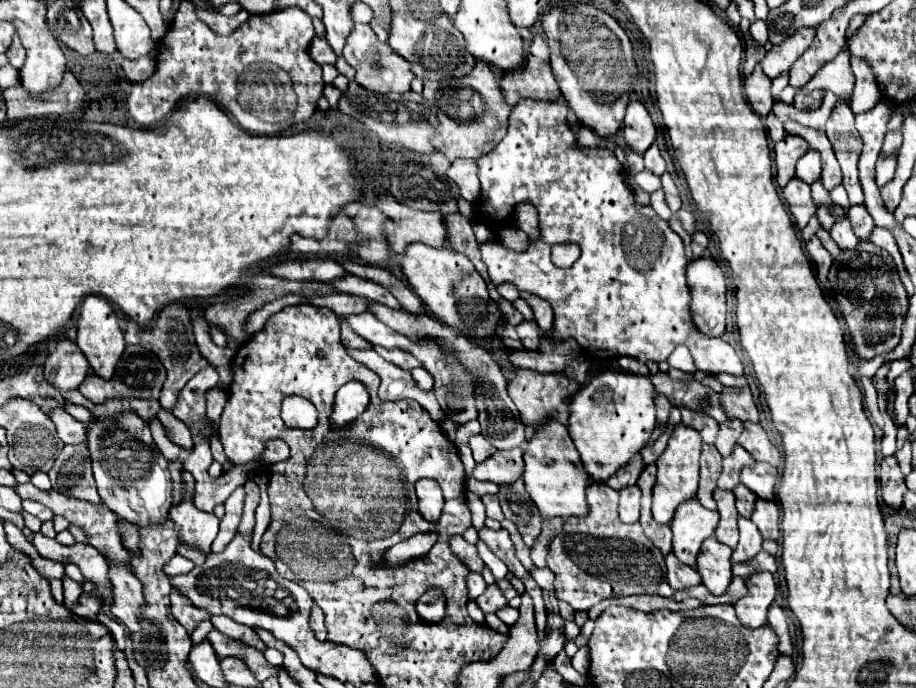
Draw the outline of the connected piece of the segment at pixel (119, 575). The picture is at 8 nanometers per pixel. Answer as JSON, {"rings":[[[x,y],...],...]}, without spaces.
{"rings":[[[109,564],[109,576],[113,582],[113,606],[111,612],[117,620],[121,620],[129,632],[139,632],[139,620],[143,620],[145,600],[143,600],[143,584],[131,576],[121,566]]]}

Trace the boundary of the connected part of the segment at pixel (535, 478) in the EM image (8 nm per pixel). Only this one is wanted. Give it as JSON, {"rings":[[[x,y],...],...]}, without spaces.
{"rings":[[[549,420],[547,424],[543,424],[543,428],[535,430],[533,440],[527,442],[523,450],[525,450],[523,482],[525,482],[527,494],[537,504],[539,514],[547,520],[587,516],[585,490],[589,484],[589,476],[587,476],[587,470],[583,468],[583,462],[579,460],[579,452],[575,444],[571,442],[567,428],[559,424],[557,420]]]}

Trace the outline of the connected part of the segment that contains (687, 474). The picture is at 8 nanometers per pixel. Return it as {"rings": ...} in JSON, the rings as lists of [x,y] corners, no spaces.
{"rings":[[[679,424],[669,442],[665,452],[657,458],[657,482],[653,486],[653,518],[659,524],[669,524],[673,520],[673,514],[677,510],[679,504],[693,500],[697,496],[697,488],[699,488],[699,458],[701,458],[701,448],[703,448],[703,440],[701,434],[685,424]]]}

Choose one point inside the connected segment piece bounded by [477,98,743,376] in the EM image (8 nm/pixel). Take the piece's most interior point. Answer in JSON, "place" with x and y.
{"place":[612,309]}

